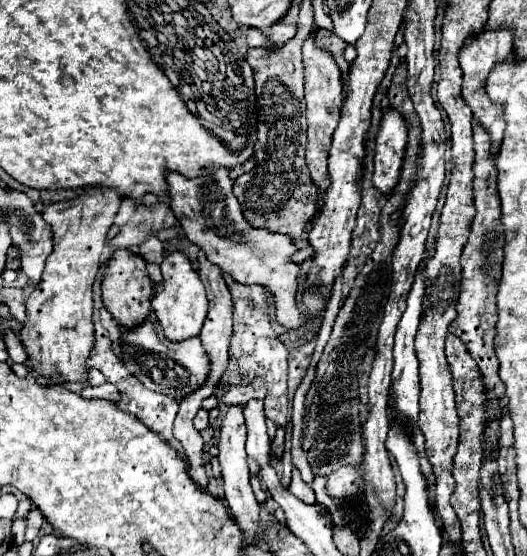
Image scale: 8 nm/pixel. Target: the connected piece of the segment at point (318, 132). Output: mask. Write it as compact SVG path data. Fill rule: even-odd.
M306 38L304 48L304 76L306 76L306 118L308 118L308 150L306 150L306 164L310 170L312 180L316 180L320 194L328 188L328 148L332 144L332 132L340 120L340 100L342 100L342 74L332 60L332 56L316 46L312 38Z

